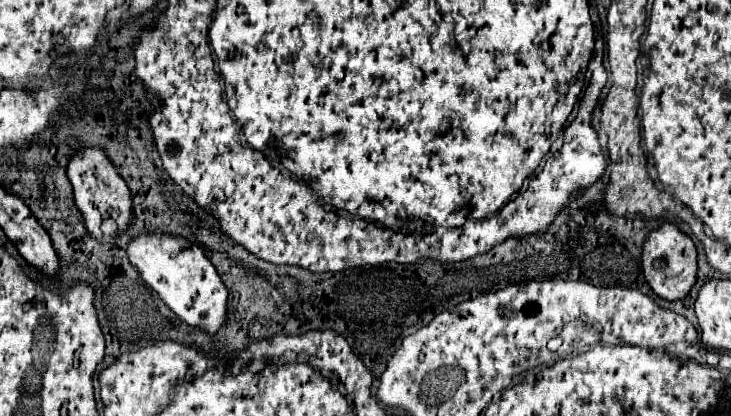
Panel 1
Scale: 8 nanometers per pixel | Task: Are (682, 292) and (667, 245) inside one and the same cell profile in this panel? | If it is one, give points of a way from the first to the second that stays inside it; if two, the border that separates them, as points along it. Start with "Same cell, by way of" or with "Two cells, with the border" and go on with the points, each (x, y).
Same cell, by way of (689, 269)

